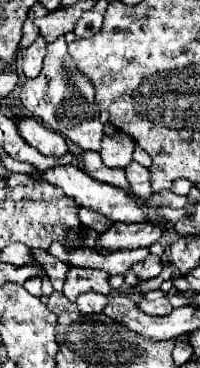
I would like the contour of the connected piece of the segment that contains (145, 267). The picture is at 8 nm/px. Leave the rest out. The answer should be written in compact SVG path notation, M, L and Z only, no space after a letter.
M149 254L145 260L141 260L141 262L133 264L131 268L133 268L133 270L135 270L135 274L139 276L139 280L149 280L149 278L159 276L159 272L163 270L163 262L161 262L161 258L159 258L159 256Z

